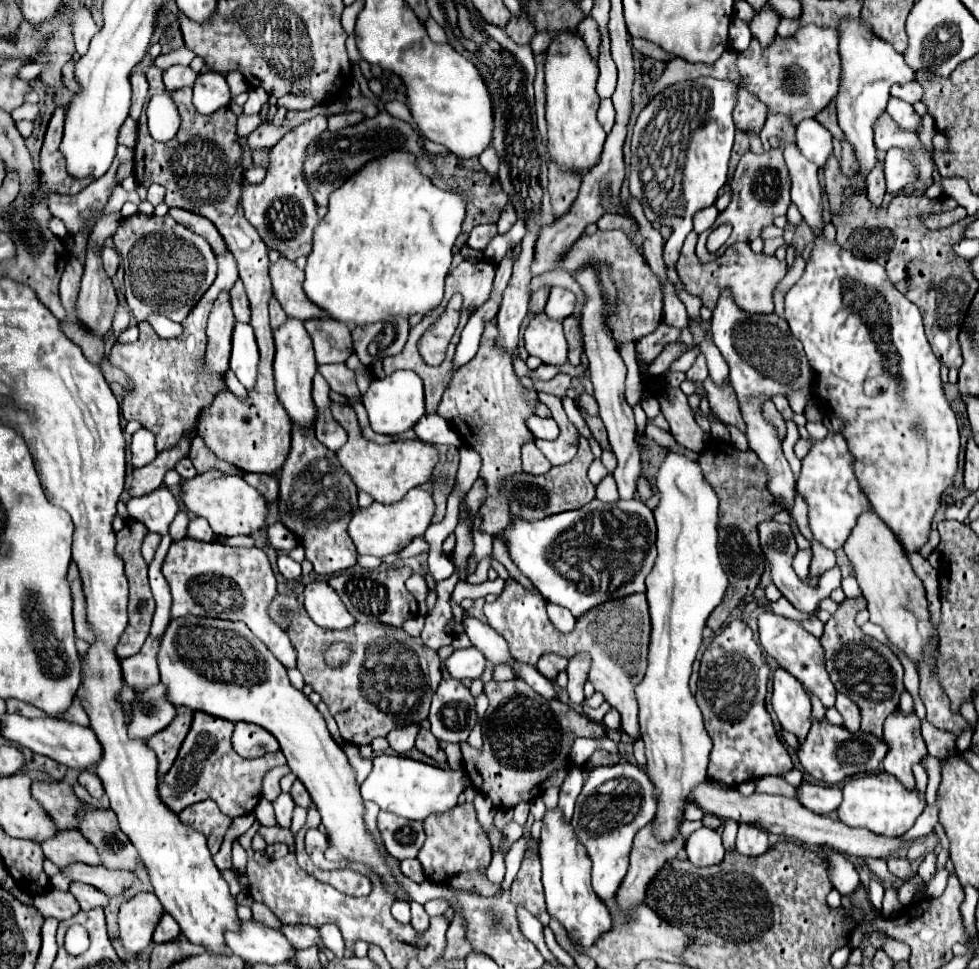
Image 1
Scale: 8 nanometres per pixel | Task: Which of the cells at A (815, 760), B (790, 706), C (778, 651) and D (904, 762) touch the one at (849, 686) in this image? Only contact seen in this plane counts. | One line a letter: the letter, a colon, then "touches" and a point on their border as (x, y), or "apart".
A: touches (871, 733)
B: apart
C: touches (826, 667)
D: touches (884, 721)

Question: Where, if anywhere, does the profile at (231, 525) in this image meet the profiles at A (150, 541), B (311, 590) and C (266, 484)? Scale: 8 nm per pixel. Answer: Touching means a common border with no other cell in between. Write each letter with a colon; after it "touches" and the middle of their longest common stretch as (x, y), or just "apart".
A: apart
B: apart
C: touches (256, 489)

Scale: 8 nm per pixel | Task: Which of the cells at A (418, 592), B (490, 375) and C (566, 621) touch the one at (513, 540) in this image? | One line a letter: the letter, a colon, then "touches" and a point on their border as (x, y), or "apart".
A: apart
B: touches (507, 525)
C: touches (565, 607)

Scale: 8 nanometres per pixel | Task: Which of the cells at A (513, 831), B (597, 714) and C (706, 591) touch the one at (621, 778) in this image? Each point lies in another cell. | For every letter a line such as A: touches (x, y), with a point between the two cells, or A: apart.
A: apart
B: apart
C: touches (654, 792)

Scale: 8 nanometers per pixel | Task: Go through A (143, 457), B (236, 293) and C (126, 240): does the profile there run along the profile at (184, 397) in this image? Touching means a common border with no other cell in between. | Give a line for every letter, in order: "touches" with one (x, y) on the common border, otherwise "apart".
A: touches (154, 436)
B: touches (233, 284)
C: touches (206, 291)

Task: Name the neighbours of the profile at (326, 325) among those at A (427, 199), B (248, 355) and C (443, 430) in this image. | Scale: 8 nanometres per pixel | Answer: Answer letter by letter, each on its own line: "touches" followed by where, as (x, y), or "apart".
A: touches (339, 321)
B: apart
C: apart

